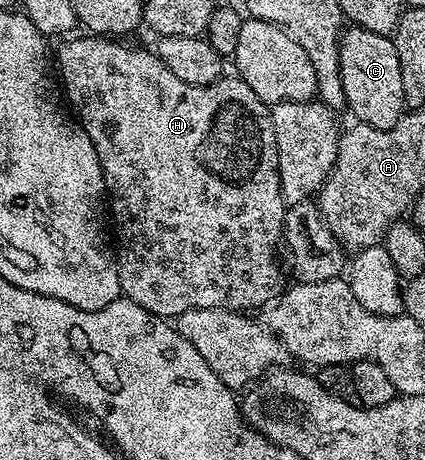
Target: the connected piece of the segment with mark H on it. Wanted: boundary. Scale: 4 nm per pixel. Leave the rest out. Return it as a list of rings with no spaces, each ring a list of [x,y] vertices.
[[[73,35],[62,40],[65,42],[57,49],[55,69],[59,74],[59,85],[63,90],[63,97],[68,108],[75,114],[81,128],[87,131],[91,143],[95,143],[95,155],[99,155],[99,163],[105,180],[107,209],[111,214],[111,229],[115,234],[117,274],[122,294],[128,300],[139,303],[139,307],[154,313],[156,317],[166,319],[176,319],[179,315],[183,315],[183,311],[203,307],[234,311],[253,311],[249,309],[257,308],[260,310],[276,301],[283,292],[281,269],[277,266],[277,249],[279,253],[285,231],[287,206],[279,183],[277,148],[270,106],[266,105],[263,99],[259,99],[259,95],[255,95],[255,91],[251,91],[251,87],[247,87],[247,83],[236,75],[230,75],[230,77],[222,75],[210,85],[188,85],[183,83],[183,79],[175,79],[175,75],[171,75],[171,71],[163,67],[156,52],[149,50],[148,53],[145,49],[124,45],[124,40],[110,39],[105,35],[77,36]]]

